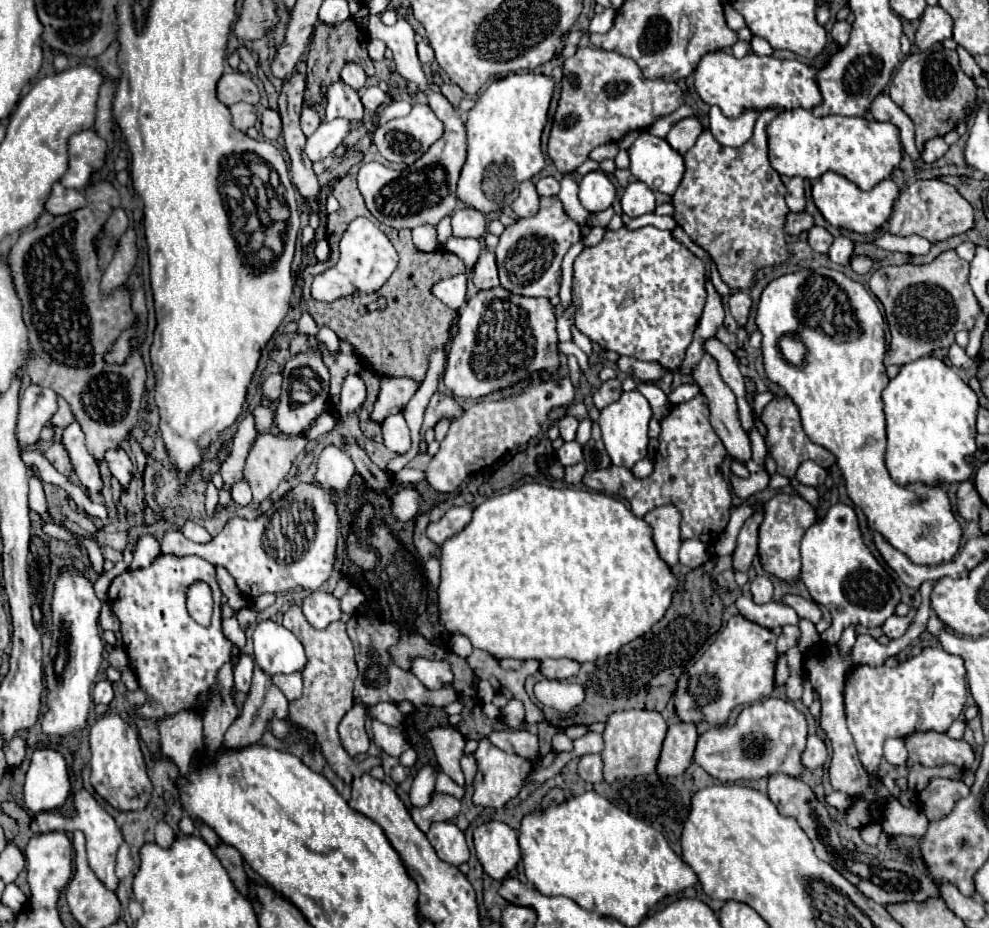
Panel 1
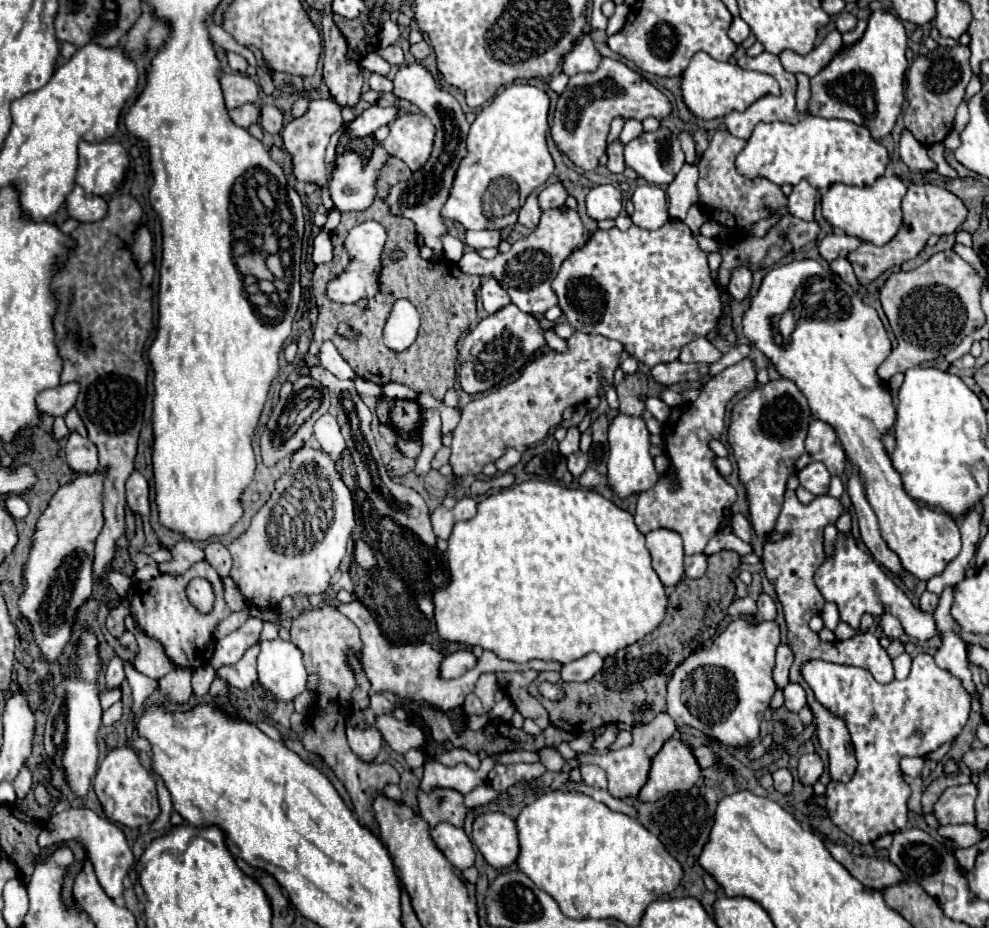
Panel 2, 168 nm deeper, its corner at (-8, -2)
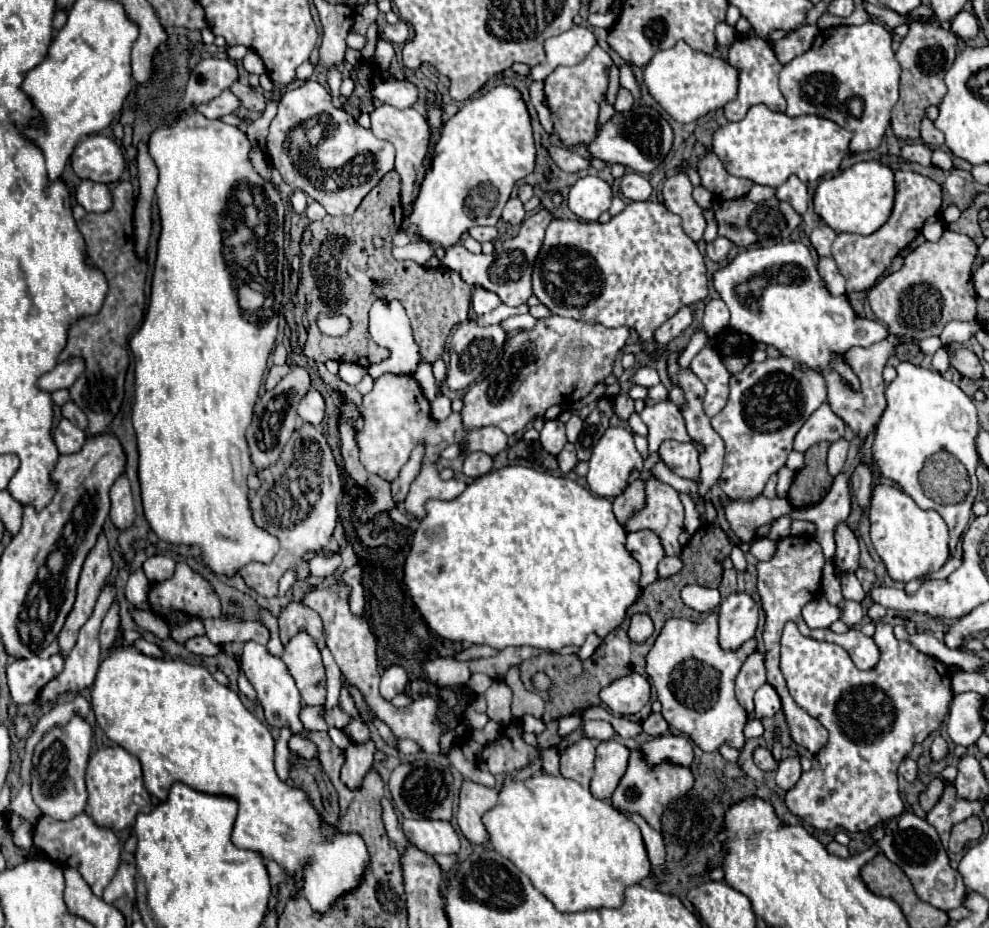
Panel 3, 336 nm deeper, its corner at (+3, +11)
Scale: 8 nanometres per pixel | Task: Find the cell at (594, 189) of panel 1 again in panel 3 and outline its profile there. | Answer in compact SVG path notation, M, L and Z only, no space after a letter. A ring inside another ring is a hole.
M592 175L578 179L568 193L568 209L584 221L598 221L598 217L610 209L610 203L610 185Z

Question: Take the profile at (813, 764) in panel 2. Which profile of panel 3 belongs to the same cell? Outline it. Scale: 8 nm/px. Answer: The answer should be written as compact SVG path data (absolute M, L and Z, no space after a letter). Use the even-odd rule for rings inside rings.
M790 757L784 759L778 769L776 769L776 785L784 791L790 791L794 787L794 783L800 779L800 759L798 757Z

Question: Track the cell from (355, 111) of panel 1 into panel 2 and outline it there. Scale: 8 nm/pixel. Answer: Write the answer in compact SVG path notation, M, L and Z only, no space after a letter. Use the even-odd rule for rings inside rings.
M327 6L321 22L323 46L325 46L325 66L323 66L323 82L327 84L333 100L341 108L355 108L361 100L361 84L363 76L359 72L359 64L347 62L347 42L339 34L333 24L333 12Z

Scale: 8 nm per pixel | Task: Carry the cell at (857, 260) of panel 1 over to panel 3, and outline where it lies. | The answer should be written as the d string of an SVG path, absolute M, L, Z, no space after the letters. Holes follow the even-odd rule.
M896 171L896 203L890 219L872 235L856 235L856 233L838 233L832 243L832 259L838 263L846 279L846 293L852 291L868 291L878 277L890 267L892 259L910 245L928 217L936 215L942 207L942 189L930 177L912 173L912 171Z

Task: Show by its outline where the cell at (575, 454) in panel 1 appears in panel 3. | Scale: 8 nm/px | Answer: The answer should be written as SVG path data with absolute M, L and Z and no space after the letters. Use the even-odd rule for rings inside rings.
M566 443L562 453L558 455L558 465L560 465L560 471L566 475L568 471L572 471L576 467L578 459L576 459L576 451L574 451L574 445L572 443Z

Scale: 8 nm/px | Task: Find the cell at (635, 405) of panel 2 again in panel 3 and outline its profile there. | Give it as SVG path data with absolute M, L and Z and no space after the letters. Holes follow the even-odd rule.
M624 393L614 399L614 405L616 405L616 417L620 421L628 421L628 417L634 413L634 401Z

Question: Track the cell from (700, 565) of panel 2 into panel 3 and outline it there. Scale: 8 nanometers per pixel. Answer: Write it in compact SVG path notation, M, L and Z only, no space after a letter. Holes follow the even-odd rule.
M664 557L664 559L658 563L658 577L660 577L660 579L668 579L670 575L678 573L680 569L682 569L680 557Z

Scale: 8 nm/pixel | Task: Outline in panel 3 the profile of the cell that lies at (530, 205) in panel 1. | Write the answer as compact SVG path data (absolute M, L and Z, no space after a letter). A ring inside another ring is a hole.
M510 197L510 201L506 203L504 211L502 211L502 221L504 223L512 223L512 225L520 225L524 221L526 213L524 213L524 205L518 197Z

